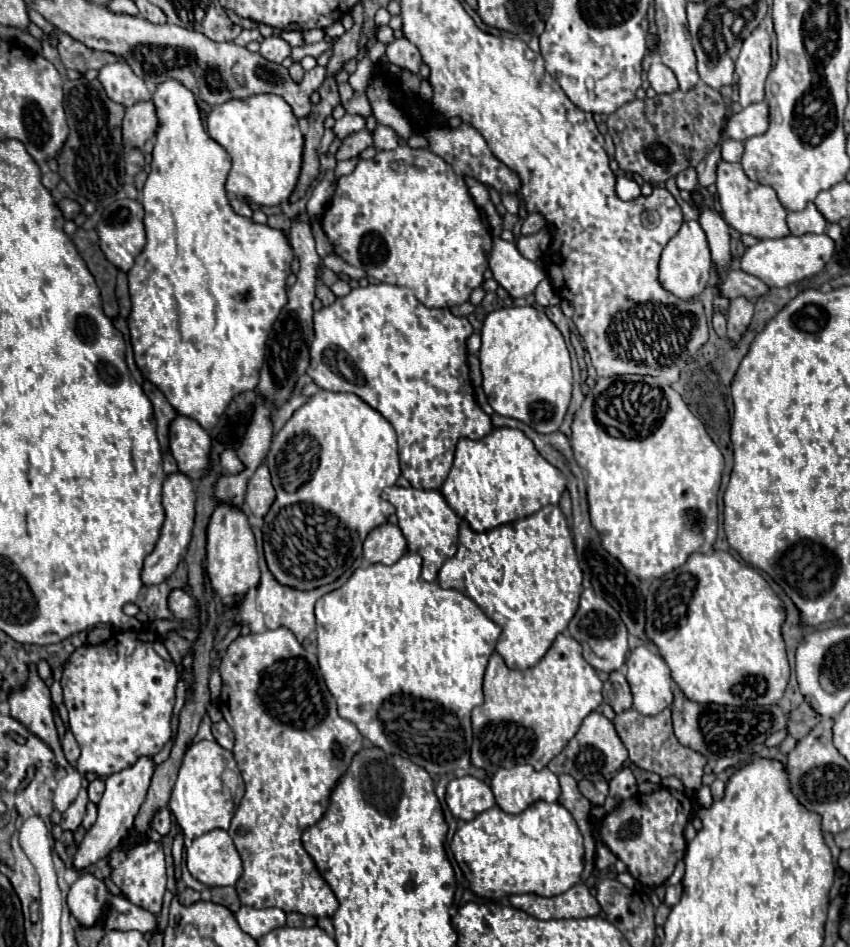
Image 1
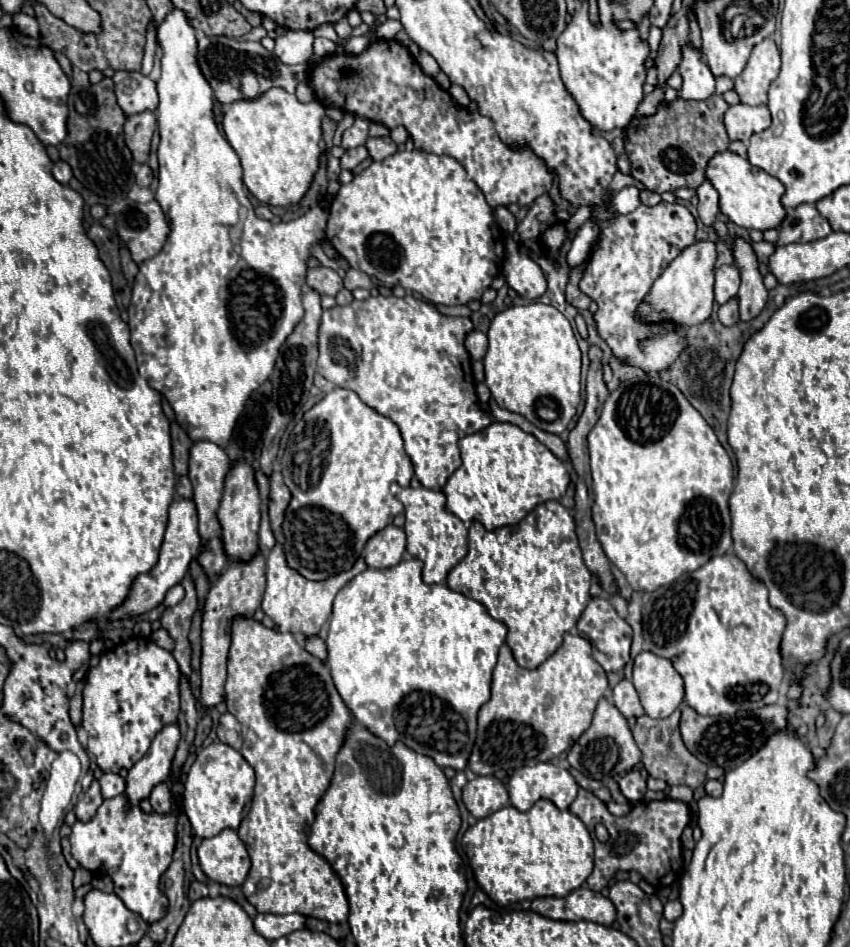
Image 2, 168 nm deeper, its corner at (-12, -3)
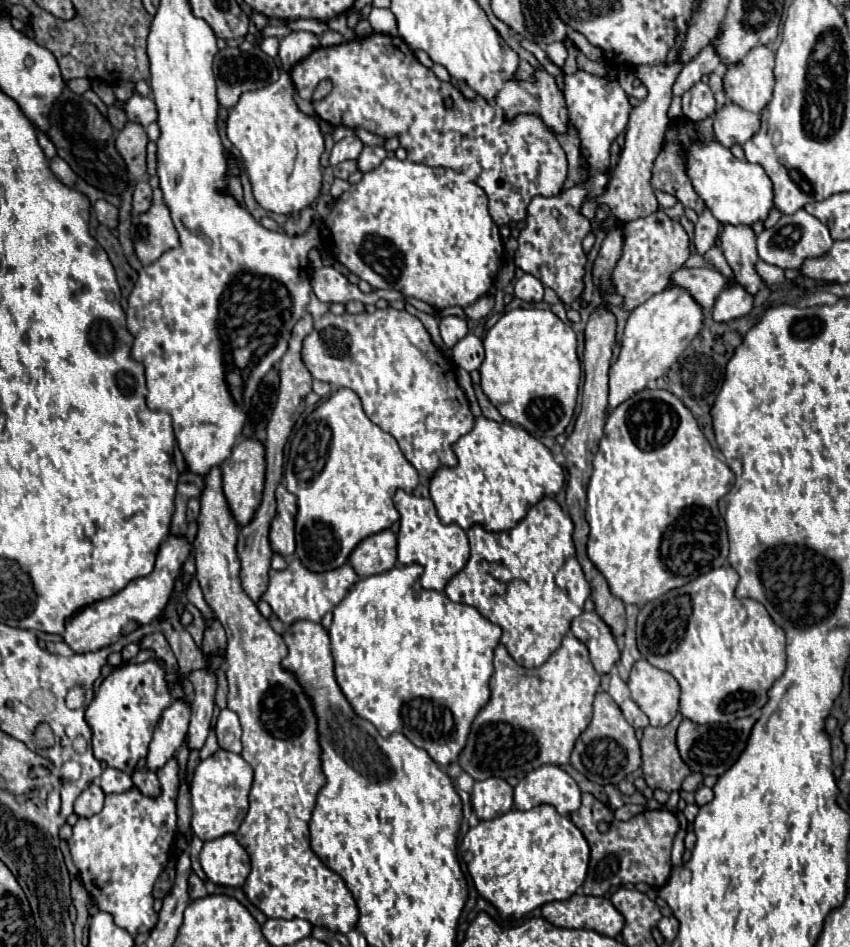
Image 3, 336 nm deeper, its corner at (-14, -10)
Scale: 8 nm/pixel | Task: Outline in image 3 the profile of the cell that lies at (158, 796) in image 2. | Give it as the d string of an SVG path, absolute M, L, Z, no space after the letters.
M141 768L137 772L133 772L133 784L137 786L137 790L149 798L157 798L161 794L161 784L155 772L147 772L147 768Z

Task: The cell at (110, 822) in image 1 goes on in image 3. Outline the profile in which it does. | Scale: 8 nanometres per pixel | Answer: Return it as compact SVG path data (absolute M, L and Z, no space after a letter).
M175 700L167 712L163 712L153 740L149 744L147 764L145 768L151 772L161 770L177 752L177 748L183 744L187 728L189 728L189 704L183 700Z

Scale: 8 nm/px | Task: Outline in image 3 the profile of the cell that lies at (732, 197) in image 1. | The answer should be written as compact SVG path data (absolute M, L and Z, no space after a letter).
M719 142L695 144L687 152L687 174L691 176L695 192L705 200L707 208L721 224L745 224L753 226L759 220L765 220L773 210L773 184L765 170L759 164L747 160L737 160L725 146Z

